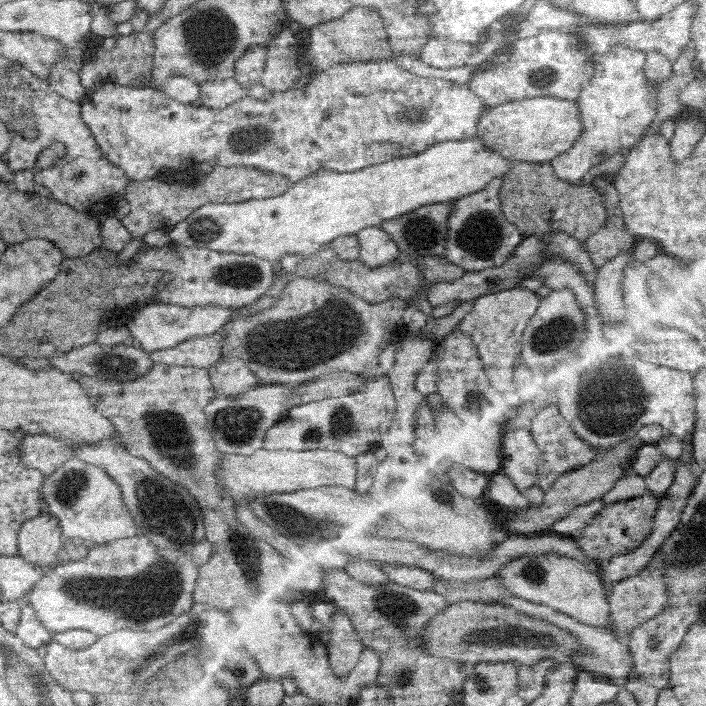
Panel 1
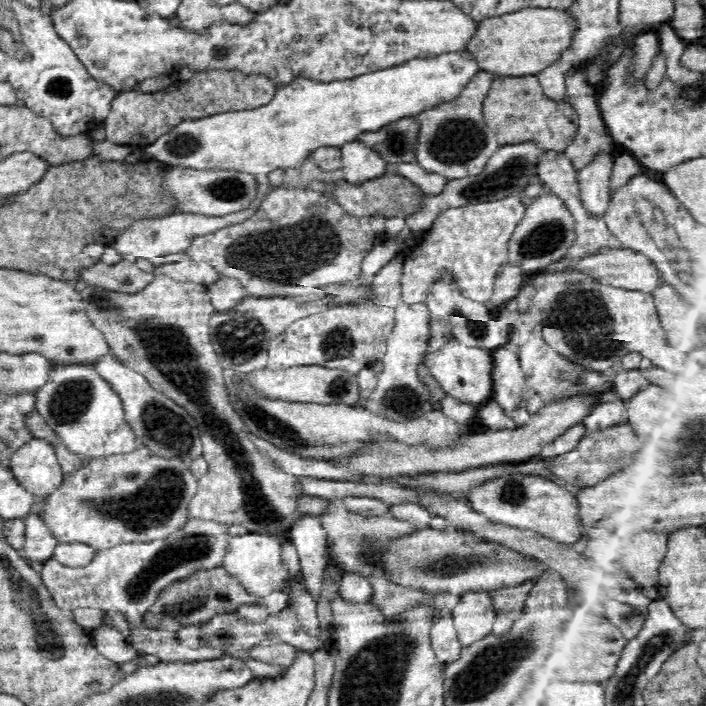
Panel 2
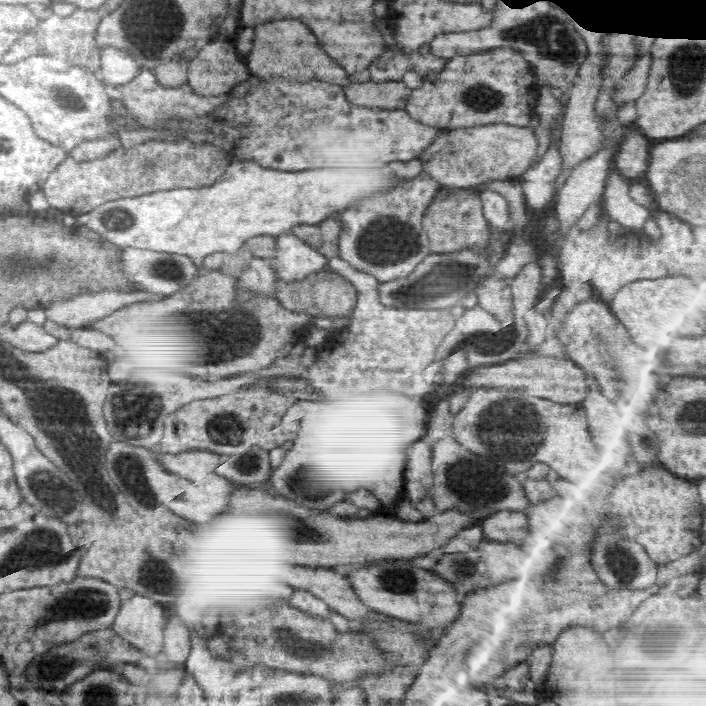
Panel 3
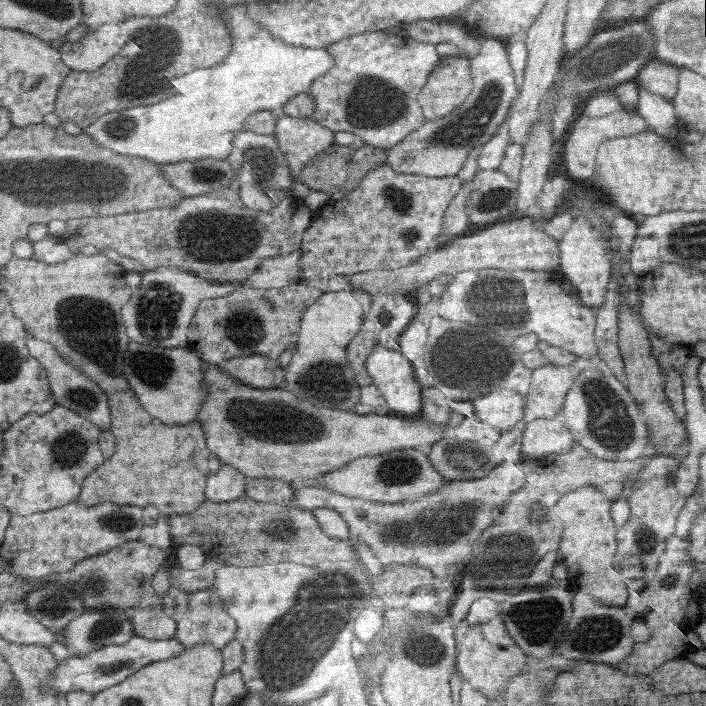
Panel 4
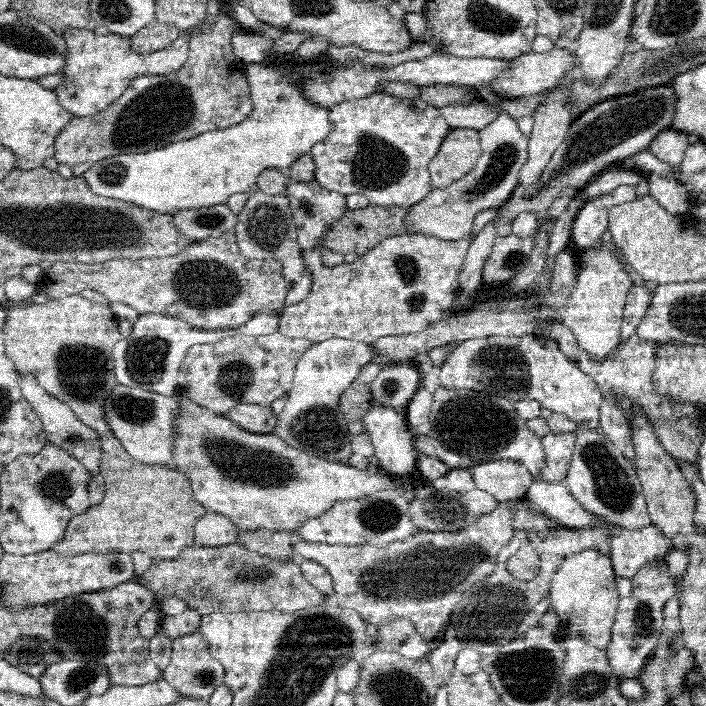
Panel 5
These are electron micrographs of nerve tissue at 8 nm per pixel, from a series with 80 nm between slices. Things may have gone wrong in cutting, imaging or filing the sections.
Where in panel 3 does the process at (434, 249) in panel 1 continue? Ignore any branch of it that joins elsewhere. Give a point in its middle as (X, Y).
(326, 236)

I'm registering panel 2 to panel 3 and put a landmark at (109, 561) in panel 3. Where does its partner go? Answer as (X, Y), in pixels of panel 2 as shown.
(213, 503)

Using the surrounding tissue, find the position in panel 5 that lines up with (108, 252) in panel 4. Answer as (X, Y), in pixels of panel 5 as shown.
(101, 295)

